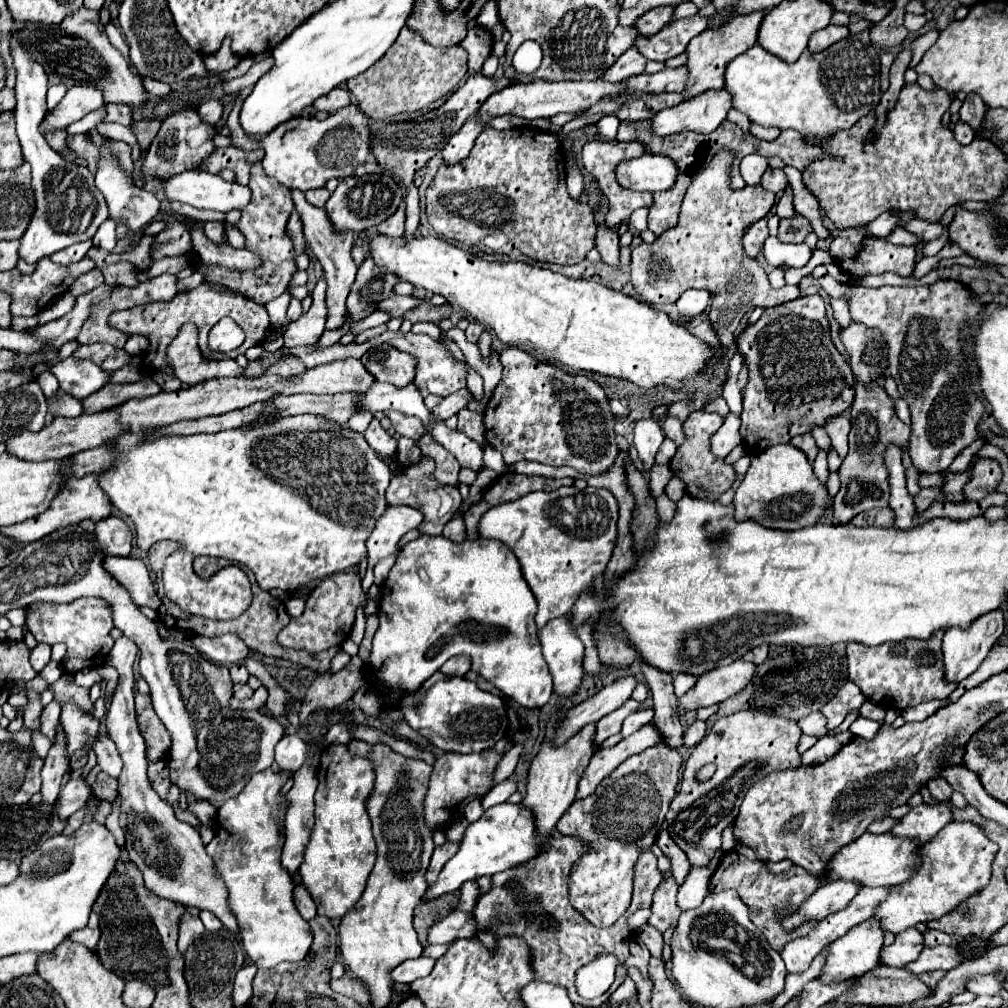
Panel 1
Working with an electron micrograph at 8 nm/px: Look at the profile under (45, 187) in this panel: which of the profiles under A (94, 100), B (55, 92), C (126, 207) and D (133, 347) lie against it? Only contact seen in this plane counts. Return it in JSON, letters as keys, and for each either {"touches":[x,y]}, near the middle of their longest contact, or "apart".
{"A":{"touches":[40,123]},"B":{"touches":[45,97]},"C":{"touches":[102,194]},"D":"apart"}

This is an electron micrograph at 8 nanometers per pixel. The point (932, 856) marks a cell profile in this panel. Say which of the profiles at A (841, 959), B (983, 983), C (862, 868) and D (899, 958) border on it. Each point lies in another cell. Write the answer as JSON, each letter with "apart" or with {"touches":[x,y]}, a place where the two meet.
{"A":{"touches":[878,923]},"B":"apart","C":{"touches":[913,870]},"D":{"touches":[905,930]}}

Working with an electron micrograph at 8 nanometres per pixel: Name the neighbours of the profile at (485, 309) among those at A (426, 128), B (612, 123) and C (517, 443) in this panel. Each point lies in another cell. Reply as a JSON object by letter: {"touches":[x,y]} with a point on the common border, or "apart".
{"A":{"touches":[411,236]},"B":"apart","C":{"touches":[548,361]}}

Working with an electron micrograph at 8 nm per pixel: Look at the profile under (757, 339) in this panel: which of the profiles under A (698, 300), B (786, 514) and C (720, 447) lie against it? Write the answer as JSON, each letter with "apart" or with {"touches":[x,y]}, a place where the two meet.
{"A":"apart","B":{"touches":[770,447]},"C":{"touches":[739,430]}}

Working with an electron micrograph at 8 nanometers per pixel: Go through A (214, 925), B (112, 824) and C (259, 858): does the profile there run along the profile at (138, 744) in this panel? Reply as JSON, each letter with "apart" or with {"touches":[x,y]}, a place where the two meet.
{"A":{"touches":[214,915]},"B":{"touches":[119,822]},"C":{"touches":[225,887]}}

